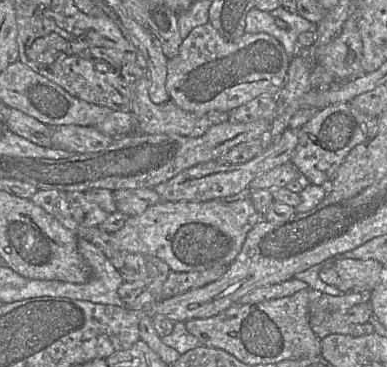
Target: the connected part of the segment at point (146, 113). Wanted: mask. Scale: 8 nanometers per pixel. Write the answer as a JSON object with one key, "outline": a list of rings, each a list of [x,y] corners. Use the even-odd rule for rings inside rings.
{"outline":[[[149,76],[143,77],[136,82],[136,95],[132,103],[131,113],[133,114],[137,134],[177,134],[187,137],[202,136],[211,126],[228,121],[229,112],[210,113],[205,115],[194,115],[179,108],[171,99],[162,104],[155,104],[149,97],[150,80]]]}

